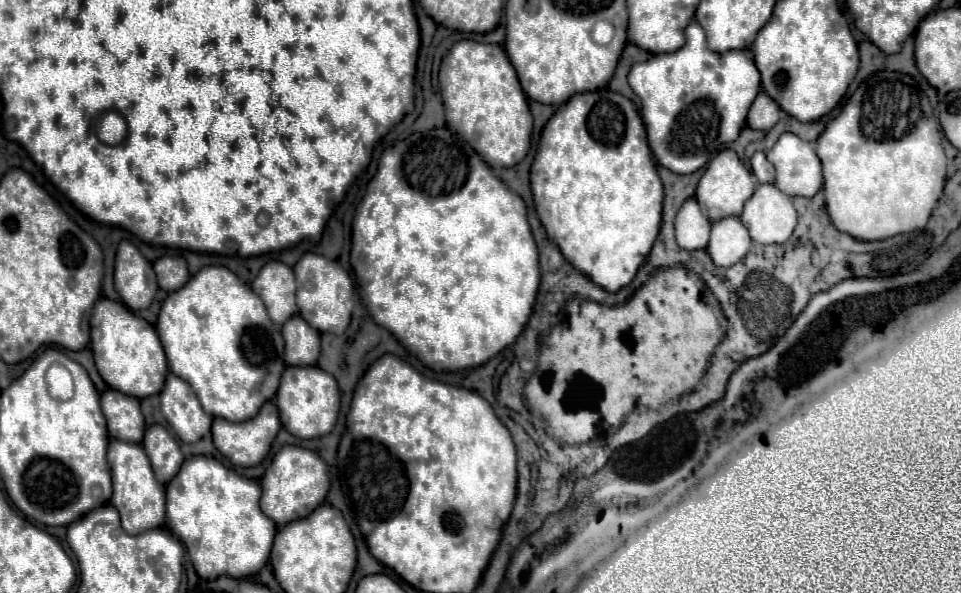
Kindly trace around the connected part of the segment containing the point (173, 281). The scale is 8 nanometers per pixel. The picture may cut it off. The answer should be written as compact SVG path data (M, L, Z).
M162 256L154 262L154 272L156 272L156 278L158 278L158 286L162 290L178 290L182 288L190 274L188 274L188 268L186 268L186 260L180 258L180 256Z

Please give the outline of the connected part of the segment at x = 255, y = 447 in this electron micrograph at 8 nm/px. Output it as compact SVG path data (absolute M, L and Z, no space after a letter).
M266 402L262 410L246 422L226 422L224 418L216 418L212 424L212 440L216 450L222 456L226 456L234 466L256 466L268 454L270 444L278 434L278 430L280 430L278 408L272 402Z

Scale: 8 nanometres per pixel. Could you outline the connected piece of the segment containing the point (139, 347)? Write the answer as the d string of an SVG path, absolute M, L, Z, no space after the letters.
M100 298L90 316L90 340L96 368L110 388L134 398L146 398L162 390L168 364L154 328L144 318L132 314L120 302Z

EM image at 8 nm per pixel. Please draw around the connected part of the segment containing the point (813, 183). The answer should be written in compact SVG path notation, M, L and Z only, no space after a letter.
M784 132L766 156L776 168L776 186L784 194L810 198L822 188L822 164L810 142Z

